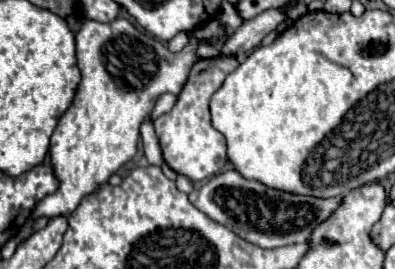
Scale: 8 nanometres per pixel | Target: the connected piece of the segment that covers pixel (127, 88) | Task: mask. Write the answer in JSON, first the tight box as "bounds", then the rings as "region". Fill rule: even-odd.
{"bounds":[32,17,198,219],"region":[[[122,17],[110,23],[84,19],[82,27],[76,33],[76,57],[78,57],[82,81],[76,89],[72,105],[62,115],[62,121],[58,121],[58,127],[50,141],[50,161],[54,167],[54,175],[60,179],[60,187],[56,193],[44,197],[36,205],[36,209],[32,211],[34,219],[44,215],[46,217],[70,215],[78,207],[84,195],[92,193],[98,185],[106,183],[112,173],[116,173],[126,161],[130,161],[136,155],[136,147],[140,139],[140,133],[138,133],[140,123],[150,115],[158,95],[166,91],[178,95],[188,79],[190,67],[198,61],[196,39],[192,39],[180,53],[170,53],[164,43],[158,43],[146,37],[128,19],[122,19]]]}

